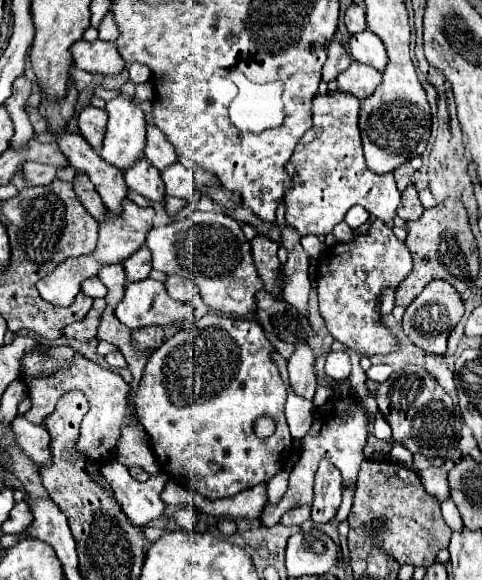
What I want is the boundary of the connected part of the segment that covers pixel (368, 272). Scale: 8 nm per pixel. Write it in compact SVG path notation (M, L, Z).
M379 219L371 221L369 233L349 243L327 247L319 257L317 295L319 313L329 333L359 355L389 355L399 351L399 341L381 321L381 295L387 287L397 289L411 269L411 255L405 241L399 241Z

